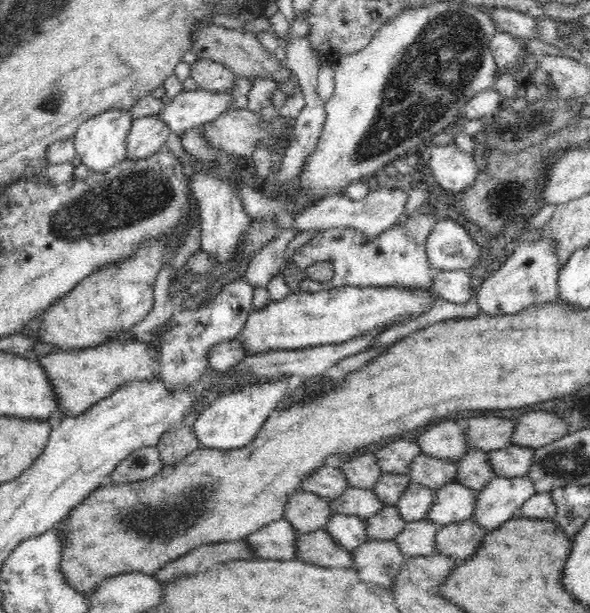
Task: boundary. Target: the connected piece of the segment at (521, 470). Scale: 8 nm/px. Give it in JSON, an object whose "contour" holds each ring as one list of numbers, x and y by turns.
{"contour":[[512,443,511,446,489,451,487,459,495,469,495,476,522,477,527,476,530,467,533,466,533,456,535,456,533,447]]}

